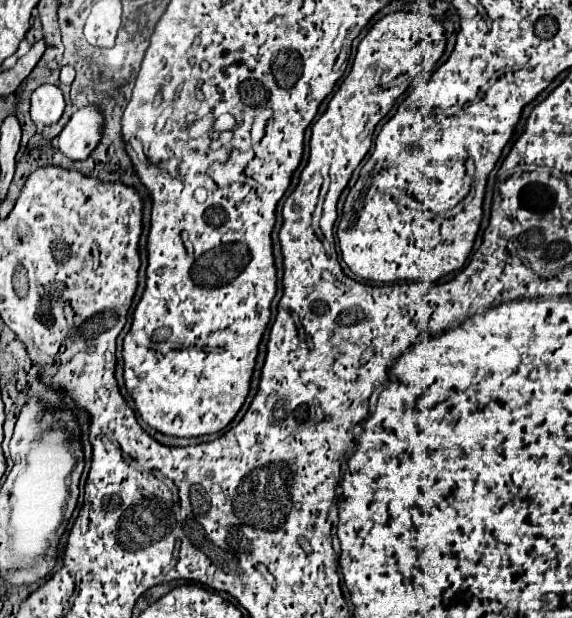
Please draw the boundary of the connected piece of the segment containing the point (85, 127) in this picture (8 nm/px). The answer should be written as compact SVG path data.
M99 108L77 110L57 136L57 148L71 160L85 160L101 140L103 116Z

